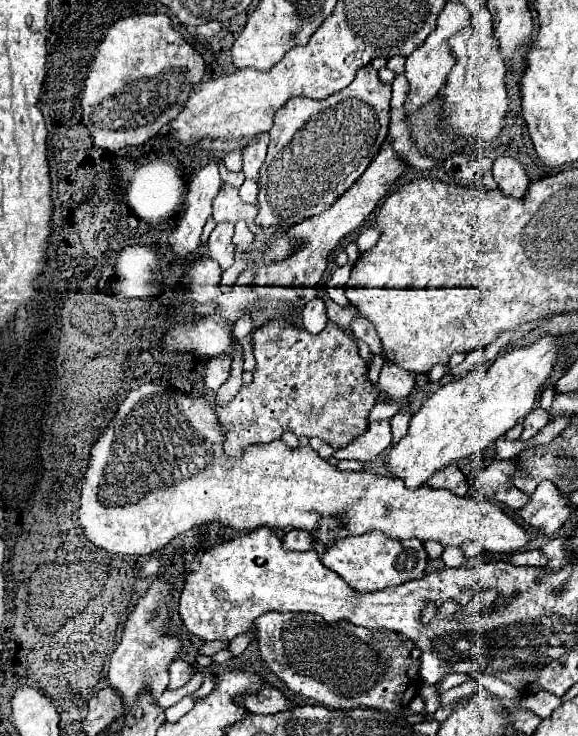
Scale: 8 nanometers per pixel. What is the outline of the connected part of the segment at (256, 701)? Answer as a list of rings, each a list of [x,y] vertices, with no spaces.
[[[265,686],[257,694],[237,698],[237,704],[245,706],[251,714],[277,714],[291,708],[291,702],[277,688],[271,686]]]

